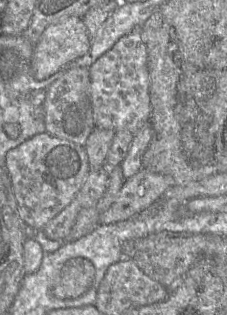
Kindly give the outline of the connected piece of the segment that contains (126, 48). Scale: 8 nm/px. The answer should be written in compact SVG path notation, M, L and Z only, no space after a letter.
M140 28L121 37L89 67L89 72L95 128L115 132L127 130L135 135L142 126L150 123L148 53Z

